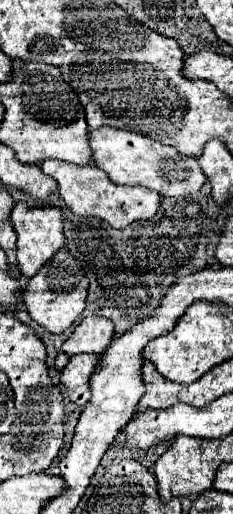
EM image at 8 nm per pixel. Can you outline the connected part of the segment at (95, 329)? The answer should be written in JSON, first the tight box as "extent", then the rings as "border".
{"extent":[55,315,113,371],"border":[[[87,315],[73,329],[69,339],[61,345],[55,359],[55,369],[61,371],[67,365],[67,361],[77,353],[101,355],[105,347],[111,343],[111,339],[113,339],[113,323],[101,315]]]}

